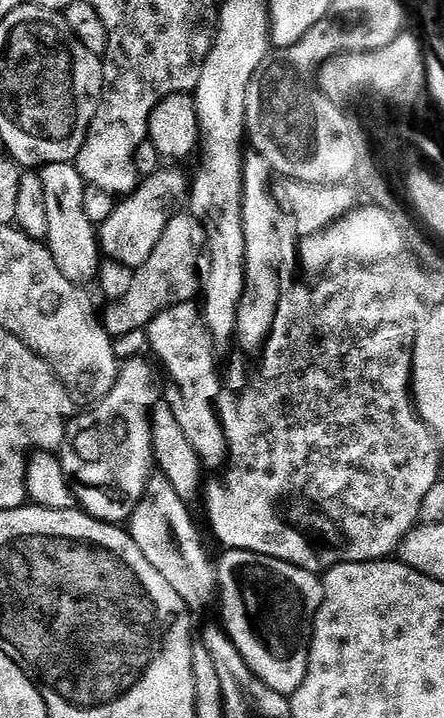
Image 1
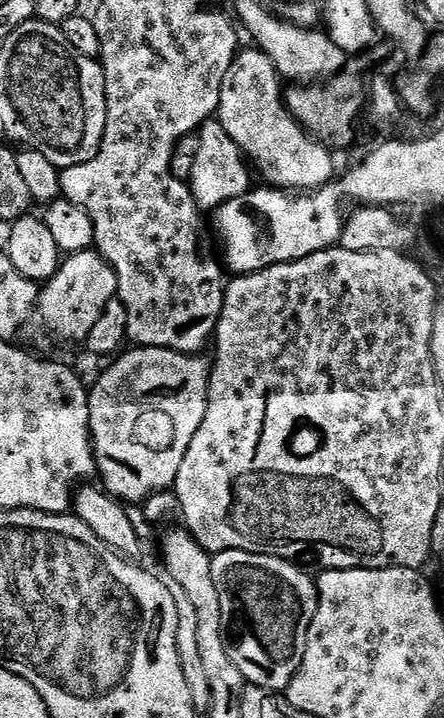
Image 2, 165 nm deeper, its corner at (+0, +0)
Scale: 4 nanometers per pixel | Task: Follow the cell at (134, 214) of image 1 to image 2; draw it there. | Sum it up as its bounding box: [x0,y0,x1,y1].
[34,250,116,342]

